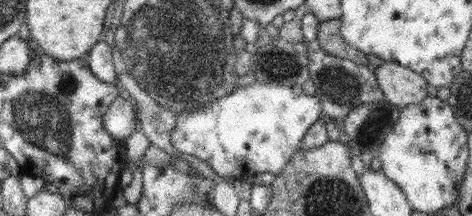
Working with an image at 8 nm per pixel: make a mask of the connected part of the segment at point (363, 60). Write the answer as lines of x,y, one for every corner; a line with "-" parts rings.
340,18
320,22
316,40
321,48
325,49
333,57
353,59
357,63
367,66
369,64
367,55
353,48
341,37
340,26

